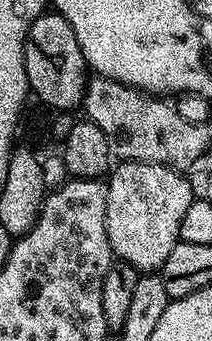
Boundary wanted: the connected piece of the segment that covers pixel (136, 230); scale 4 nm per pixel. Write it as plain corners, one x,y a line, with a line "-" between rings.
131,161
121,162
119,166
106,183
106,233
112,254
137,272
159,272
179,240
182,216
191,205
194,192
184,180
187,178
170,167

